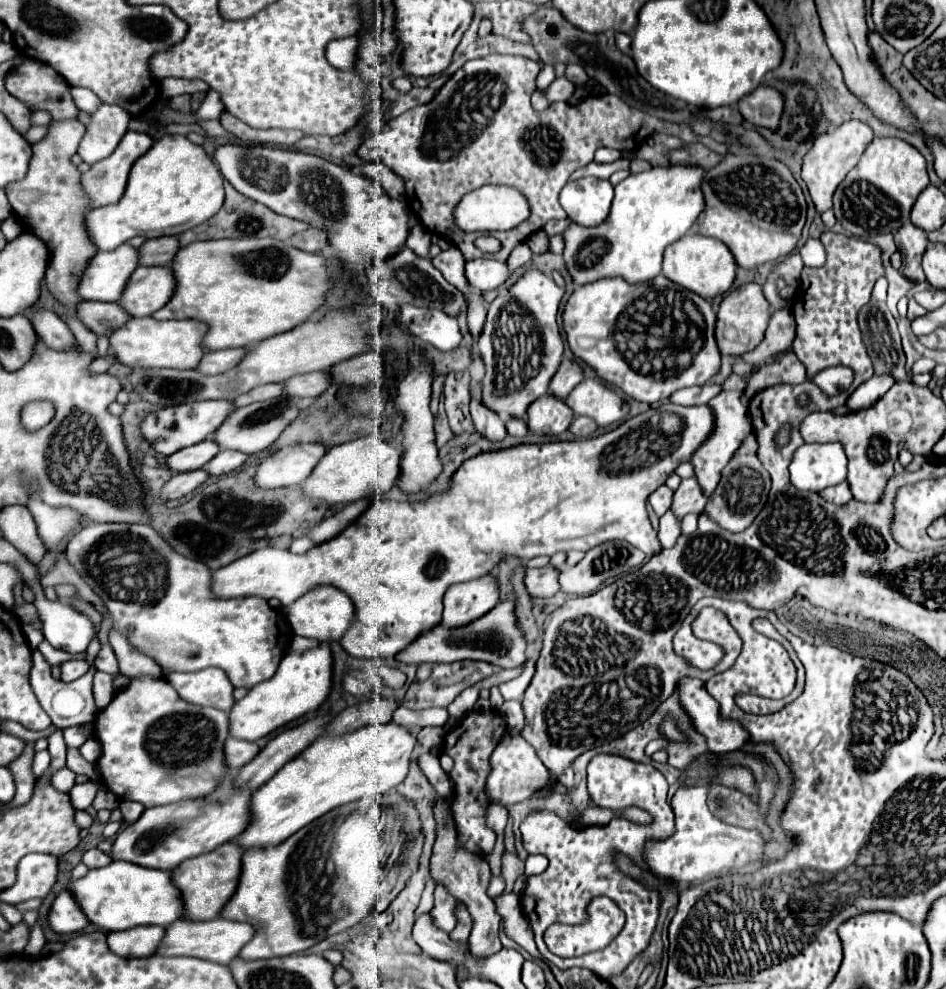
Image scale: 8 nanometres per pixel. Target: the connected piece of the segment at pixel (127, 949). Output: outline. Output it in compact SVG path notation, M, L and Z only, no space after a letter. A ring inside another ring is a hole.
M135 926L131 930L109 932L107 944L111 952L125 958L151 956L159 946L165 930L161 926Z

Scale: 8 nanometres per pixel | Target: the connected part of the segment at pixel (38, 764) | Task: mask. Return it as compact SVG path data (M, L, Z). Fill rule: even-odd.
M41 750L41 752L35 752L33 756L33 764L31 764L31 772L35 778L39 778L47 768L49 768L49 762L51 762L51 756L47 750Z

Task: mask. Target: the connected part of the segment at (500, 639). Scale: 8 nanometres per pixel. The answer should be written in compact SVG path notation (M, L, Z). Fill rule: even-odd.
M501 602L491 612L481 616L479 620L463 626L463 628L441 628L435 626L421 634L413 644L409 644L403 652L395 656L403 662L455 662L455 660L483 660L489 664L495 664L499 668L511 670L519 668L525 662L525 638L517 628L515 616L513 616L513 602ZM523 640L523 642L521 642Z

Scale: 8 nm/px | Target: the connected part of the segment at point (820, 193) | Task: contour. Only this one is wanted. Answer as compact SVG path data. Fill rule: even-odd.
M851 120L851 122L843 122L839 128L835 128L833 132L823 132L815 138L813 148L809 150L809 154L803 158L803 170L801 176L809 188L811 200L815 204L815 210L819 214L827 212L831 208L831 196L835 192L835 188L839 186L839 182L845 178L845 174L855 168L855 164L859 162L861 154L865 152L867 144L871 144L873 140L873 130L859 122L859 120Z

